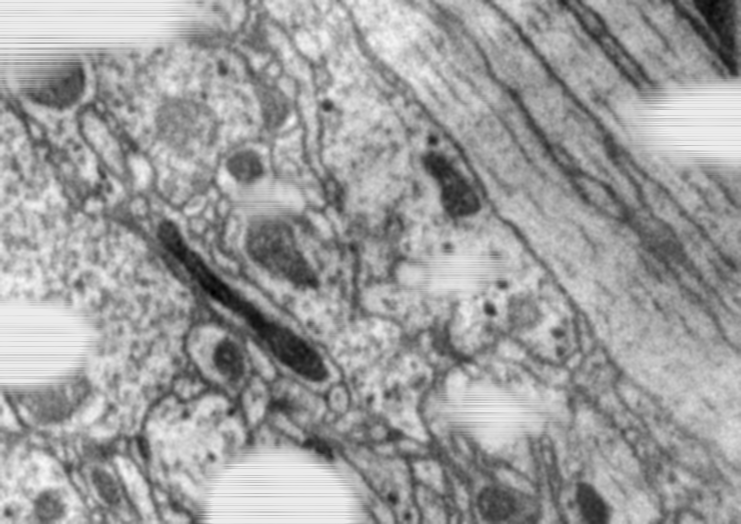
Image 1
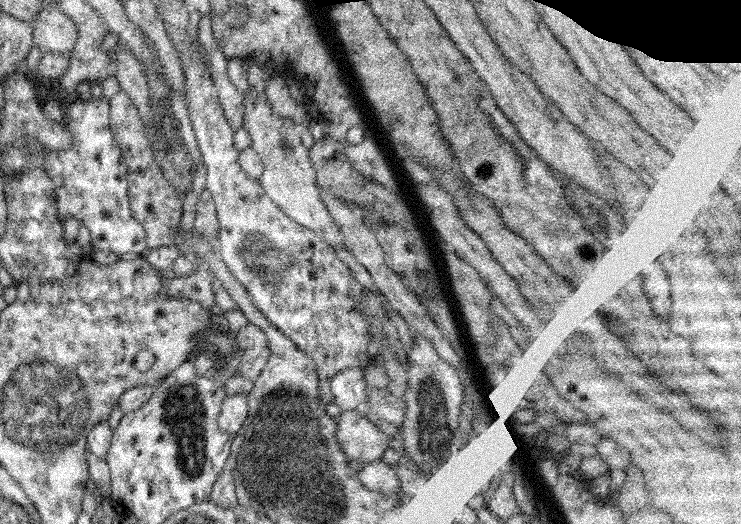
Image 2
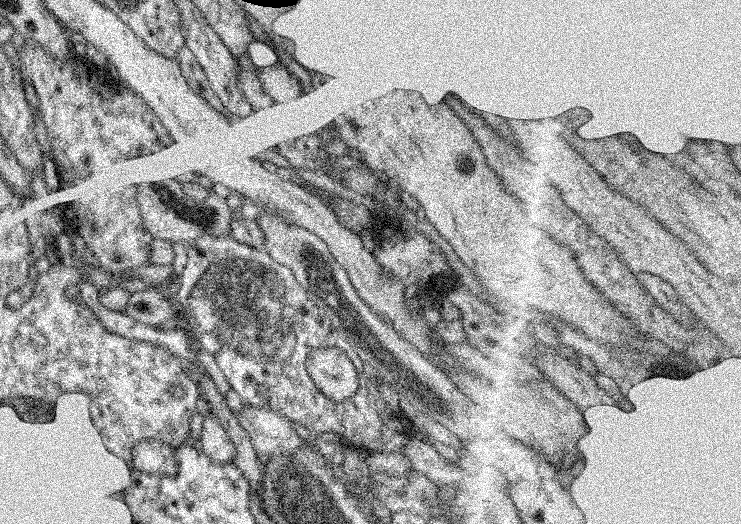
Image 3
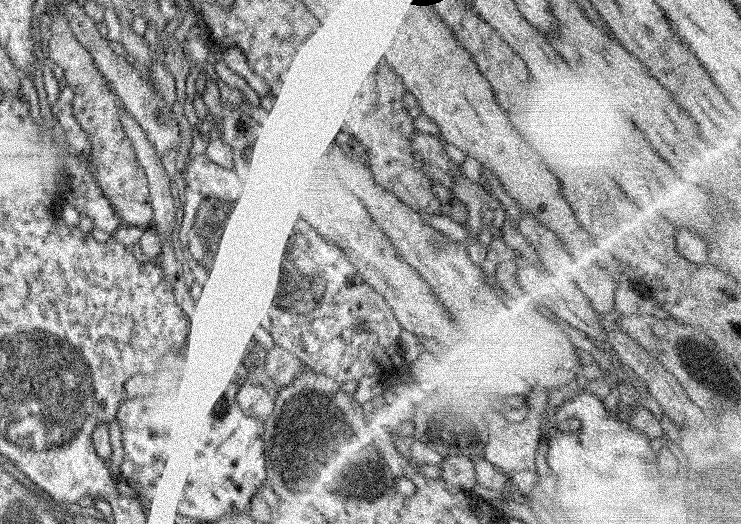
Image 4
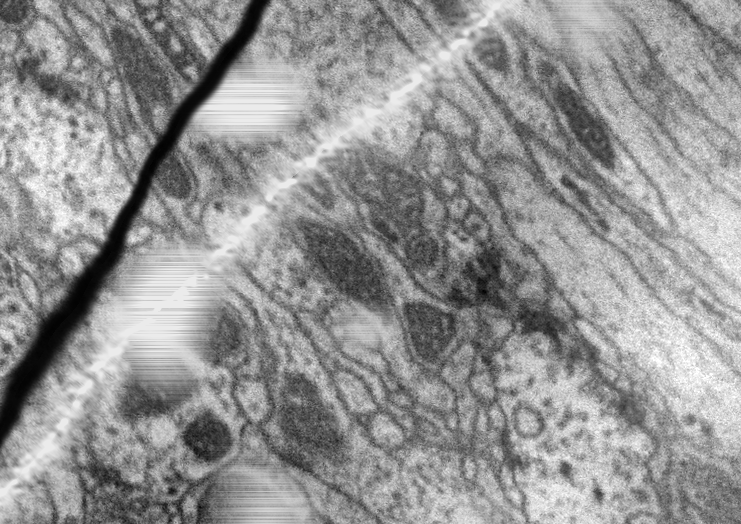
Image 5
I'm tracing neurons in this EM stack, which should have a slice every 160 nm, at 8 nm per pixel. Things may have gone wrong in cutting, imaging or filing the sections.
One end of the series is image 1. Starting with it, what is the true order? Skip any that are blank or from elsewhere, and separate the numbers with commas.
1, 3, 4, 2, 5

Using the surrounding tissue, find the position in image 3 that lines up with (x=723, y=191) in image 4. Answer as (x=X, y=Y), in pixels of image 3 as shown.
(x=665, y=199)

